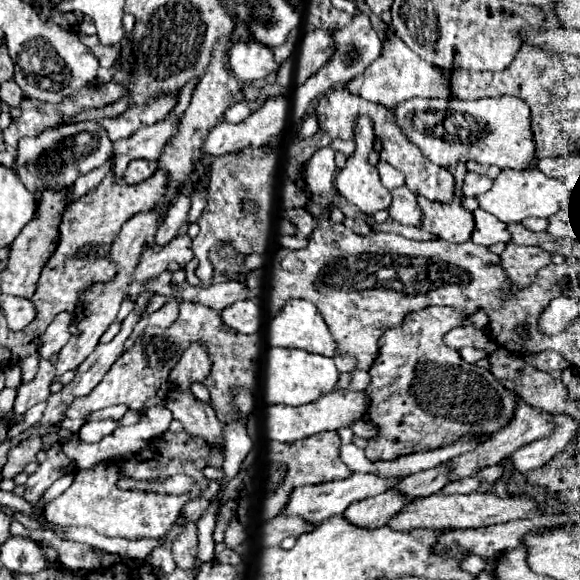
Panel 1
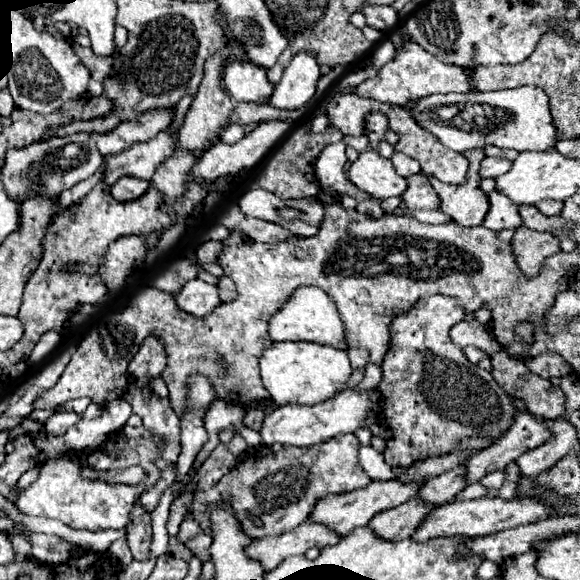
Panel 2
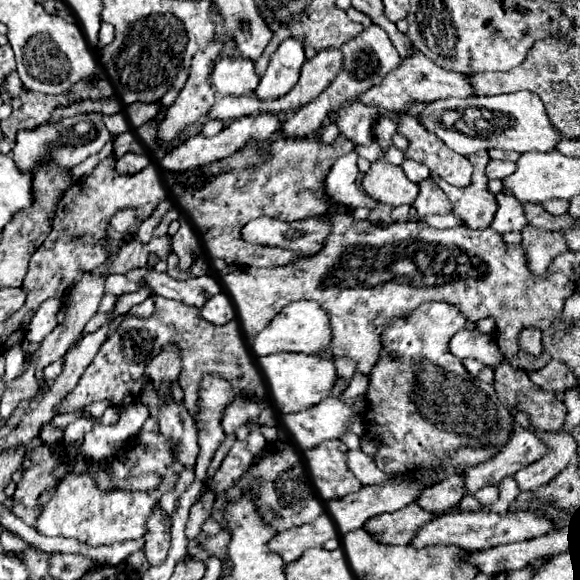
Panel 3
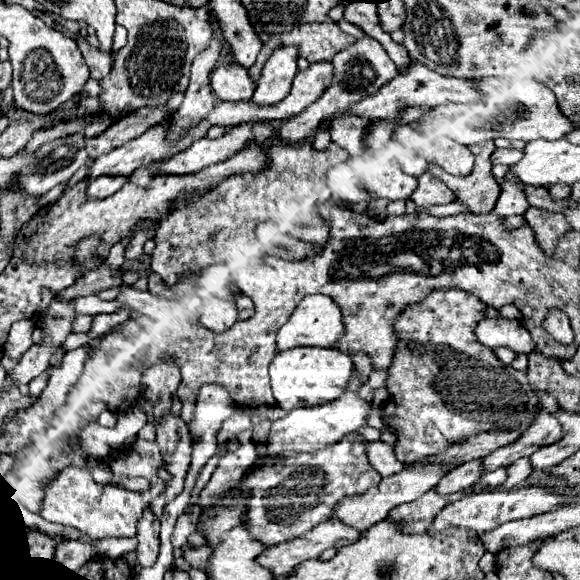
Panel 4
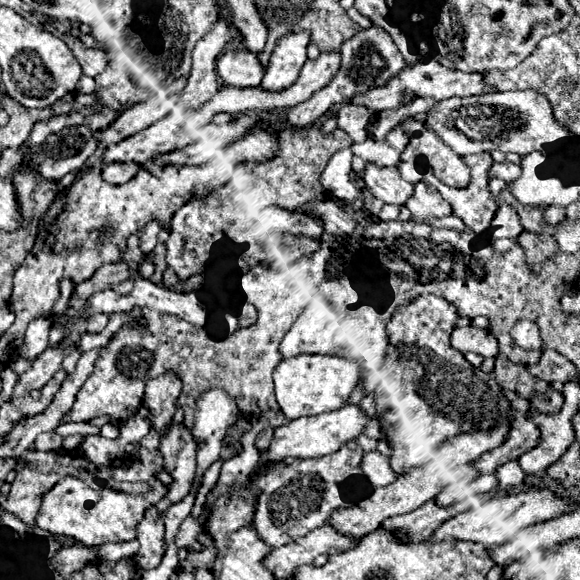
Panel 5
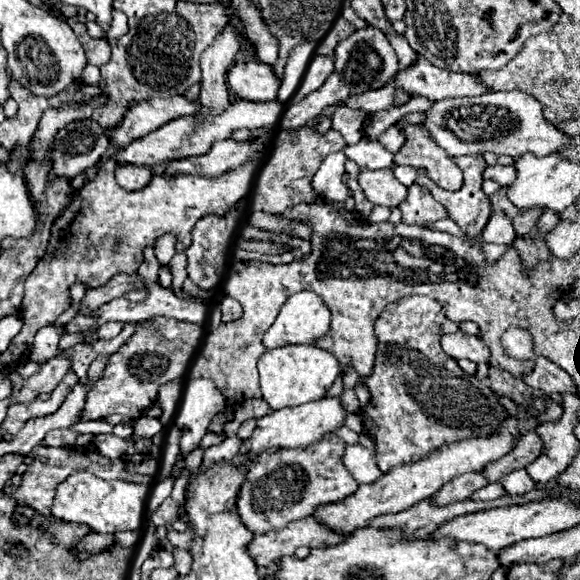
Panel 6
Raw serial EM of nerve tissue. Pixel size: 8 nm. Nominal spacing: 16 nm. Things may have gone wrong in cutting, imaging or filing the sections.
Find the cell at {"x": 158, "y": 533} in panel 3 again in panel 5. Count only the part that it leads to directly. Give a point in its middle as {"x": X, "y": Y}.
{"x": 150, "y": 532}

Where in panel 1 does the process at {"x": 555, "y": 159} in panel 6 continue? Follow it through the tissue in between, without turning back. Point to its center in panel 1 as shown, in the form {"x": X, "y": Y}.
{"x": 518, "y": 195}

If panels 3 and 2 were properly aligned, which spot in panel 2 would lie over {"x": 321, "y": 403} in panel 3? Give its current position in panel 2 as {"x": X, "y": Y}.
{"x": 336, "y": 395}

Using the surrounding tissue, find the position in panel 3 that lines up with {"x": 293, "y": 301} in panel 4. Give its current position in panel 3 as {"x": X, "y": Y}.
{"x": 273, "y": 308}

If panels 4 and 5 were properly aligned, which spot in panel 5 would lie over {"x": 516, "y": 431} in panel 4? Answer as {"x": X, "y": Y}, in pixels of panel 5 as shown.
{"x": 497, "y": 434}

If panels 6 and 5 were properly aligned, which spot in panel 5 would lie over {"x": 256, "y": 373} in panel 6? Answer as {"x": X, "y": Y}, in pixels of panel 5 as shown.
{"x": 271, "y": 382}

